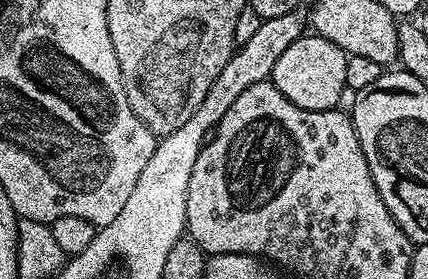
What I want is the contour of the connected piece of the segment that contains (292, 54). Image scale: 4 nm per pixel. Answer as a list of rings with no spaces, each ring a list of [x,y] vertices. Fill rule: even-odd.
[[[318,35],[298,37],[277,59],[270,80],[297,107],[302,109],[333,109],[341,99],[345,83],[345,63],[348,54],[337,43]]]

